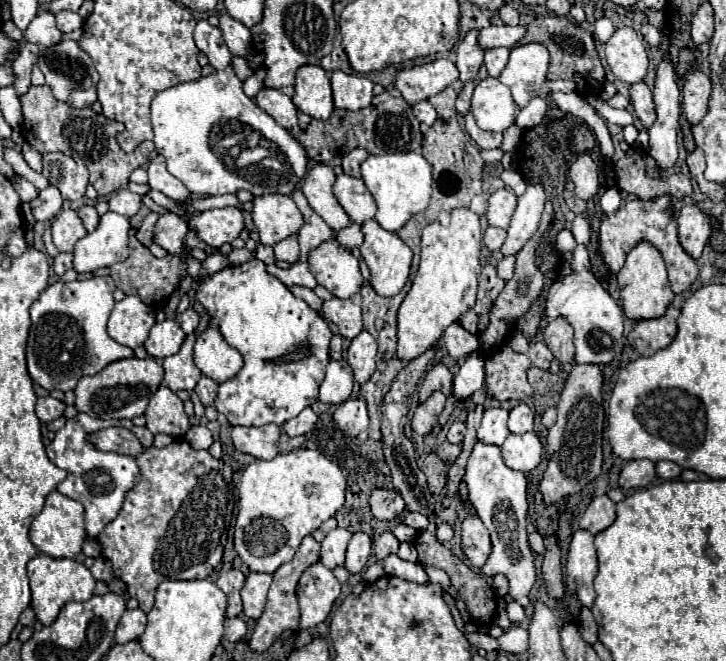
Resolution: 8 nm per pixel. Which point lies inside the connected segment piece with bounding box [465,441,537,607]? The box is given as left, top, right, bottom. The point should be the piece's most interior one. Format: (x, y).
(499, 494)

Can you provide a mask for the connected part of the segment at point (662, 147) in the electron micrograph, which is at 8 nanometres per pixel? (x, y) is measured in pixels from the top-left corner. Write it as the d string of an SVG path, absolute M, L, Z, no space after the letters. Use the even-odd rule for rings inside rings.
M661 59L655 75L655 111L657 121L647 131L647 153L657 159L657 165L673 165L677 161L677 131L679 131L679 87L675 83L675 71L669 59Z

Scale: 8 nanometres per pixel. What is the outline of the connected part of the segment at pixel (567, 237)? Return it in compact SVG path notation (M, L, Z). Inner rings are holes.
M562 229L556 239L556 249L559 253L573 252L573 249L577 246L573 235L569 229Z

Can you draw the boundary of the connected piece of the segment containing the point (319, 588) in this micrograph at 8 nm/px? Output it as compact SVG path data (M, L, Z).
M321 561L307 567L297 585L297 599L301 607L301 629L309 629L327 619L335 599L341 593L341 583L333 571Z

